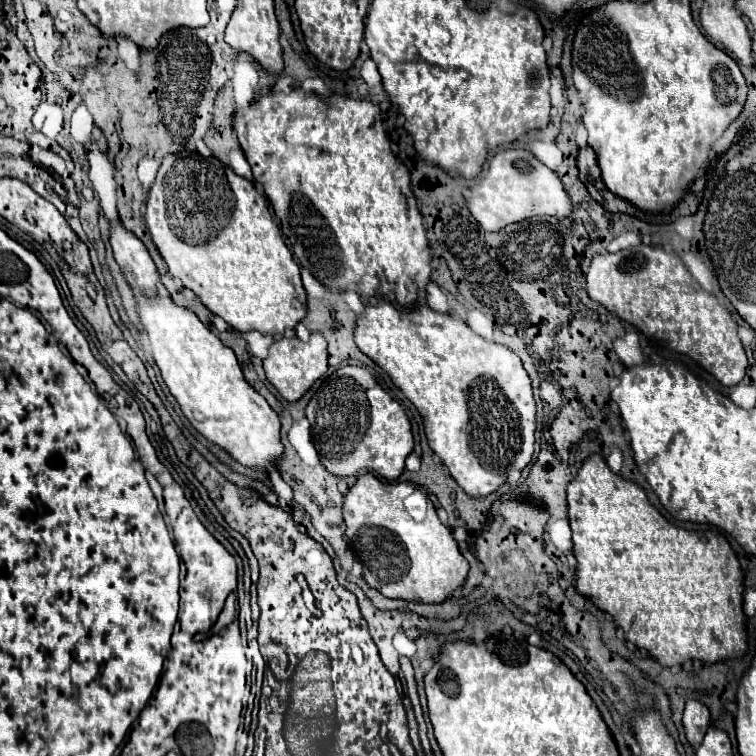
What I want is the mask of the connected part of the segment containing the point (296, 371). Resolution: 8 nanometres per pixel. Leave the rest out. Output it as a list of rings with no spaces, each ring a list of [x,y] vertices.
[[[312,332],[308,342],[302,342],[296,336],[280,336],[268,348],[268,356],[264,358],[266,378],[276,386],[280,396],[288,402],[296,402],[304,396],[304,392],[328,370],[328,350],[326,338],[322,332]]]

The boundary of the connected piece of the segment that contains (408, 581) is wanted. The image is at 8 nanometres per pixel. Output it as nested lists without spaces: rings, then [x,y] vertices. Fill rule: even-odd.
[[[372,472],[360,474],[354,486],[344,496],[344,524],[346,538],[358,562],[362,564],[362,574],[368,586],[376,588],[388,598],[418,600],[418,602],[444,602],[452,592],[464,584],[468,574],[468,562],[460,554],[456,540],[450,530],[434,514],[432,502],[428,512],[428,494],[414,482],[384,482]]]

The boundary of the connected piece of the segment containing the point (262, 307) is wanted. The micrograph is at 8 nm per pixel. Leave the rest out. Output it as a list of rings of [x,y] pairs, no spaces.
[[[190,154],[190,156],[166,156],[162,160],[162,166],[158,170],[158,176],[148,192],[148,200],[146,200],[146,226],[150,230],[150,236],[152,236],[152,242],[156,244],[160,256],[166,260],[168,264],[168,270],[174,278],[180,278],[184,288],[190,288],[200,300],[202,304],[214,312],[216,316],[224,318],[228,326],[232,326],[234,330],[240,330],[240,332],[250,332],[250,330],[258,330],[262,334],[284,334],[286,330],[294,330],[294,326],[306,316],[306,292],[302,288],[302,280],[300,280],[300,268],[298,264],[294,262],[290,250],[286,248],[282,236],[280,236],[280,230],[278,230],[278,224],[272,220],[272,214],[268,210],[268,202],[266,198],[256,190],[254,182],[238,176],[232,168],[224,166],[218,158],[204,158],[200,154]]]

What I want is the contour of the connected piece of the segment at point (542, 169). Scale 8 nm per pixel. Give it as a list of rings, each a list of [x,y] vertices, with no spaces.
[[[508,148],[498,150],[482,178],[470,188],[470,198],[466,200],[468,210],[478,220],[478,224],[488,232],[498,232],[506,224],[522,222],[532,216],[568,216],[572,210],[572,204],[564,192],[564,186],[554,170],[546,168],[542,162],[538,162],[530,152],[522,148]]]

